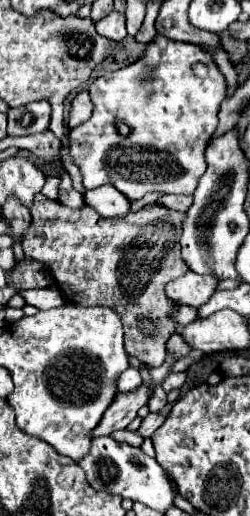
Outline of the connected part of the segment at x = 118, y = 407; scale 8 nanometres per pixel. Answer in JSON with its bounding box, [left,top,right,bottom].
[89,385,149,439]

